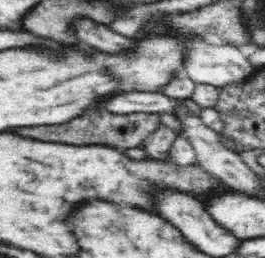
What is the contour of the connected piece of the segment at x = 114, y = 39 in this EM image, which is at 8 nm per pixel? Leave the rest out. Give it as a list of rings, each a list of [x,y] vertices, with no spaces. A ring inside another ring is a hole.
[[[81,18],[81,20],[75,20],[75,26],[77,26],[77,36],[79,36],[81,42],[85,42],[89,46],[95,46],[95,48],[99,48],[107,54],[131,52],[135,48],[133,40],[111,32],[107,26],[95,24],[93,20]]]

